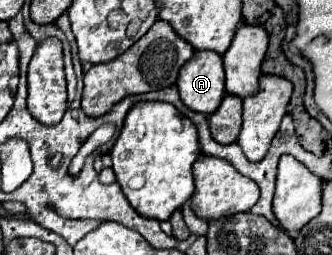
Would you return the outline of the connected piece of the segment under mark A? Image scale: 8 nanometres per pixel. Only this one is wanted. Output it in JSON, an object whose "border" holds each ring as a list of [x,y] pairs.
{"border":[[[196,52],[194,58],[180,68],[176,86],[180,100],[190,110],[214,114],[226,96],[222,56],[216,52]]]}

